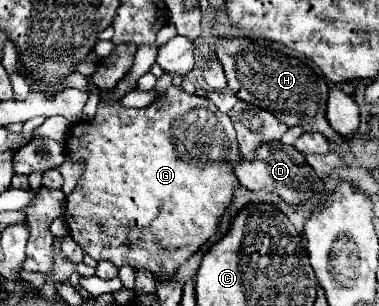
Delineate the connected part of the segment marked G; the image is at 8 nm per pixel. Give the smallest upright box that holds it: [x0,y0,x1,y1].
[65,87,239,279]

